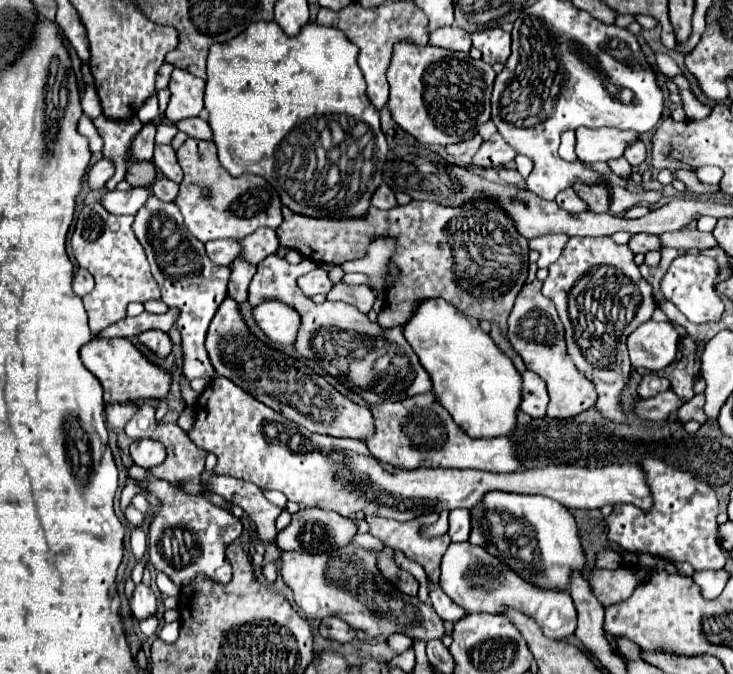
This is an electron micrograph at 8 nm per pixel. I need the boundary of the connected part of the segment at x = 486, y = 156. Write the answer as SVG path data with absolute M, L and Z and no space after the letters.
M495 133L489 141L483 141L483 145L479 147L479 151L473 157L473 165L475 167L503 167L509 161L515 159L515 149L511 145L507 145L507 141Z

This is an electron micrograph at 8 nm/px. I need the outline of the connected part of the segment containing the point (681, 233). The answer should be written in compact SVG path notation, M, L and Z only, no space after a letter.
M685 227L685 229L673 231L673 233L663 233L663 235L659 235L659 239L661 239L663 247L677 247L681 251L709 249L709 247L717 245L717 241L711 233L701 233L701 231L695 231L693 227Z

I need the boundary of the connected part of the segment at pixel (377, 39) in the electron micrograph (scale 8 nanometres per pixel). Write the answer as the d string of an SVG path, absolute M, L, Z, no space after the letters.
M353 1L349 7L341 9L341 11L321 7L315 23L341 29L347 35L347 39L351 39L351 43L355 43L359 47L359 67L361 67L365 81L367 81L367 97L371 99L371 103L377 109L386 105L387 97L389 97L387 69L389 69L391 57L393 57L393 45L403 41L403 39L411 41L415 45L429 43L429 33L425 29L427 15L423 15L423 11L419 7L415 7L413 3L407 3L407 1L387 3L387 5L377 7L377 9L363 9L363 7L359 7L357 1Z

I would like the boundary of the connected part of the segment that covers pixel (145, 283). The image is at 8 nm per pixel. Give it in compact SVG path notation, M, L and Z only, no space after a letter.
M99 201L83 207L75 233L71 237L73 255L79 267L87 269L95 277L95 289L83 297L85 311L89 315L89 327L93 333L127 317L127 305L133 301L145 303L149 299L159 299L159 287L151 277L149 263L141 243L133 233L131 215L113 215Z

